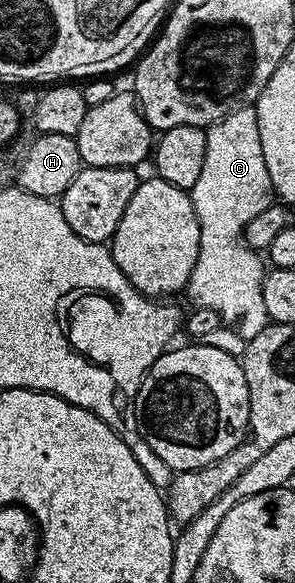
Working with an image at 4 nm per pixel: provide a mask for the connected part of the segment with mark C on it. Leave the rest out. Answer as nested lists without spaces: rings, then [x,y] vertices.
[[[240,106],[219,122],[206,127],[206,131],[205,164],[201,168],[201,176],[197,176],[197,184],[193,184],[189,191],[201,228],[201,244],[197,264],[187,282],[185,294],[186,297],[192,298],[195,306],[204,306],[221,315],[224,323],[228,327],[235,326],[236,332],[241,336],[240,339],[246,340],[257,336],[257,332],[261,332],[269,325],[265,312],[265,296],[261,296],[265,262],[243,240],[243,230],[249,224],[249,220],[253,220],[253,216],[261,216],[261,212],[265,212],[265,208],[272,205],[273,191],[269,180],[269,168],[265,168],[265,152],[261,152],[261,132],[257,128],[257,116],[251,106]]]

